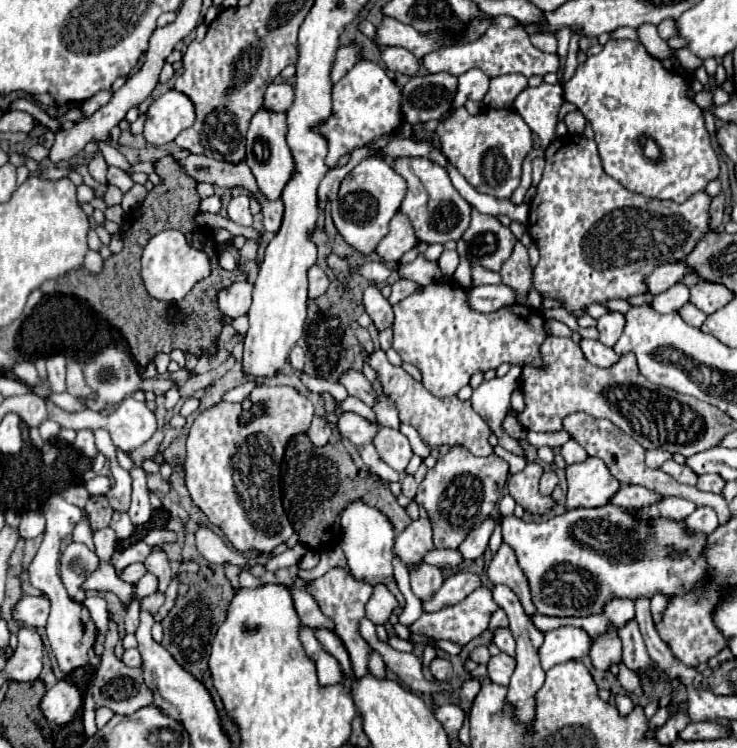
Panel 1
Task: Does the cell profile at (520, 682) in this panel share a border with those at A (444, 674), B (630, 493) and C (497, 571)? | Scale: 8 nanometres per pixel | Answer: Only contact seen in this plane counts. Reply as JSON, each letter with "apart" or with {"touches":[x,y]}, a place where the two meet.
{"A":"apart","B":"apart","C":{"touches":[517,595]}}

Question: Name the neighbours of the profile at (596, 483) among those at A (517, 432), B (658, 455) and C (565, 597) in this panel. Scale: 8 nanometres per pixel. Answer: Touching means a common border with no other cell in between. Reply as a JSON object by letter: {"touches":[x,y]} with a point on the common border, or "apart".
{"A":"apart","B":"apart","C":{"touches":[589,507]}}

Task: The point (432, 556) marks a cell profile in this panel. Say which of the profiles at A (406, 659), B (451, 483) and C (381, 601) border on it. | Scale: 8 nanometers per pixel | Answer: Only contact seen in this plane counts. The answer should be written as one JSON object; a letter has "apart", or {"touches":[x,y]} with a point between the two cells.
{"A":"apart","B":{"touches":[446,548]},"C":"apart"}

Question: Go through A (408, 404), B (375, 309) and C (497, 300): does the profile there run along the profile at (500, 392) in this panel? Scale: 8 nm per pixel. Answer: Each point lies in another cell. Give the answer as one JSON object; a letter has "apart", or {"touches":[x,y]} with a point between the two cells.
{"A":{"touches":[481,416]},"B":"apart","C":"apart"}

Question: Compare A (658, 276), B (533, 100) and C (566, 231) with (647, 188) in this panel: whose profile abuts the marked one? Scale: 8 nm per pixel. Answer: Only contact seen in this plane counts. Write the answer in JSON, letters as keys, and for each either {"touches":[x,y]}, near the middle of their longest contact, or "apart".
{"A":"apart","B":{"touches":[562,91]},"C":{"touches":[633,190]}}

